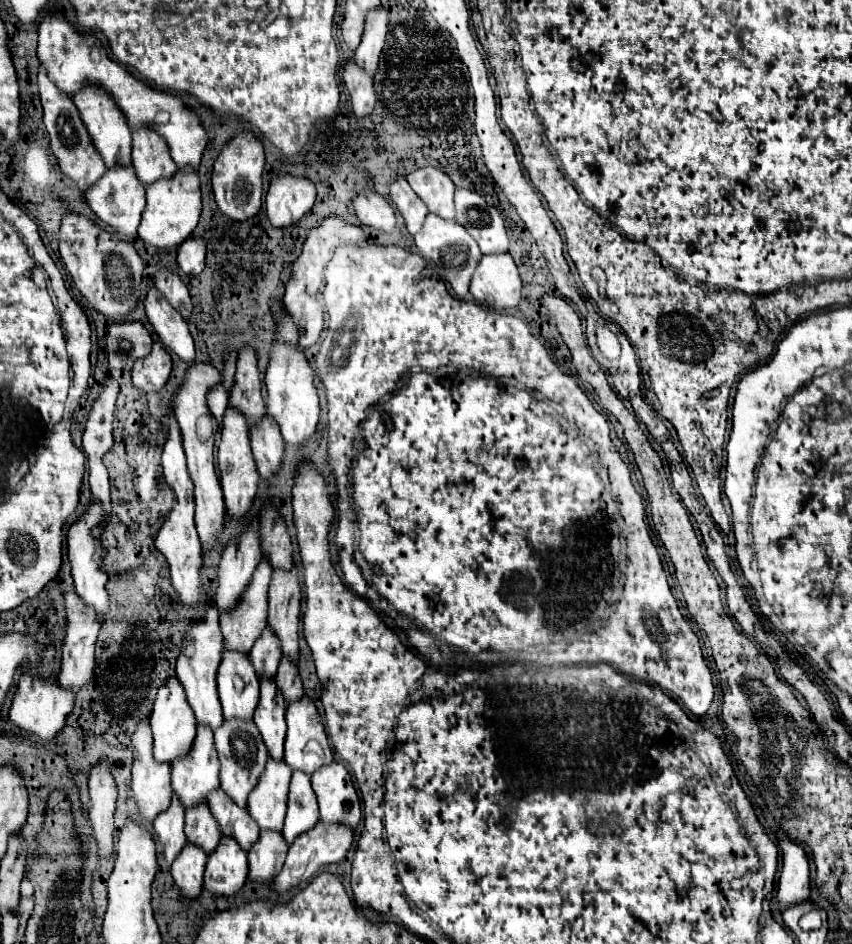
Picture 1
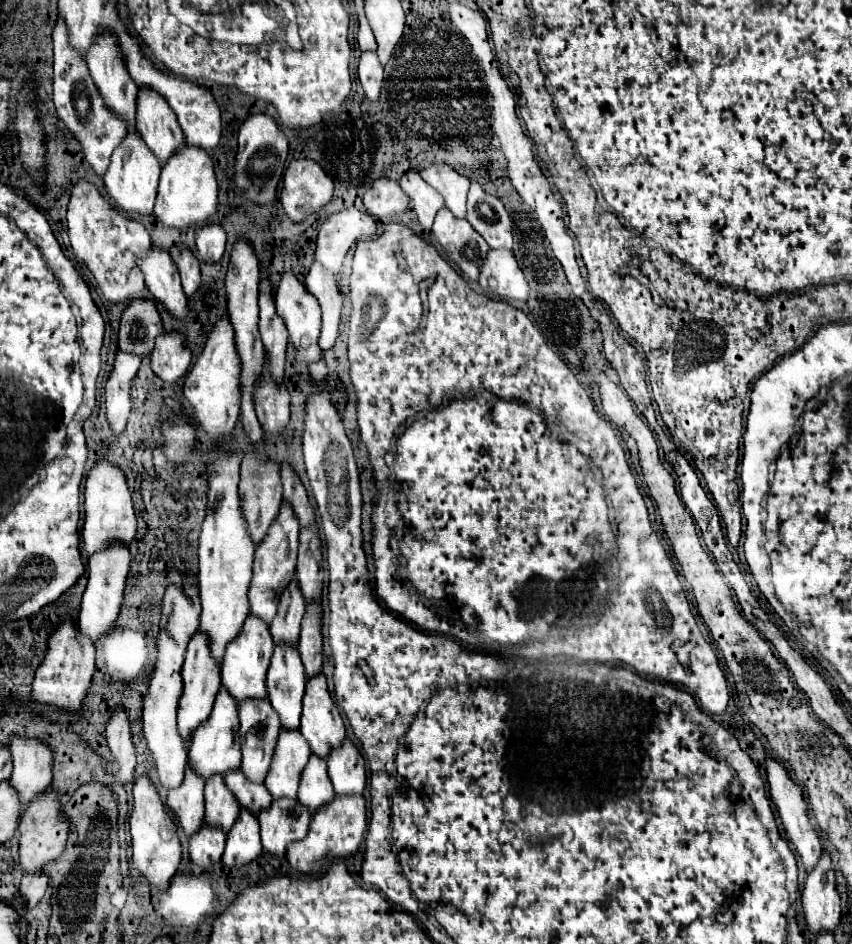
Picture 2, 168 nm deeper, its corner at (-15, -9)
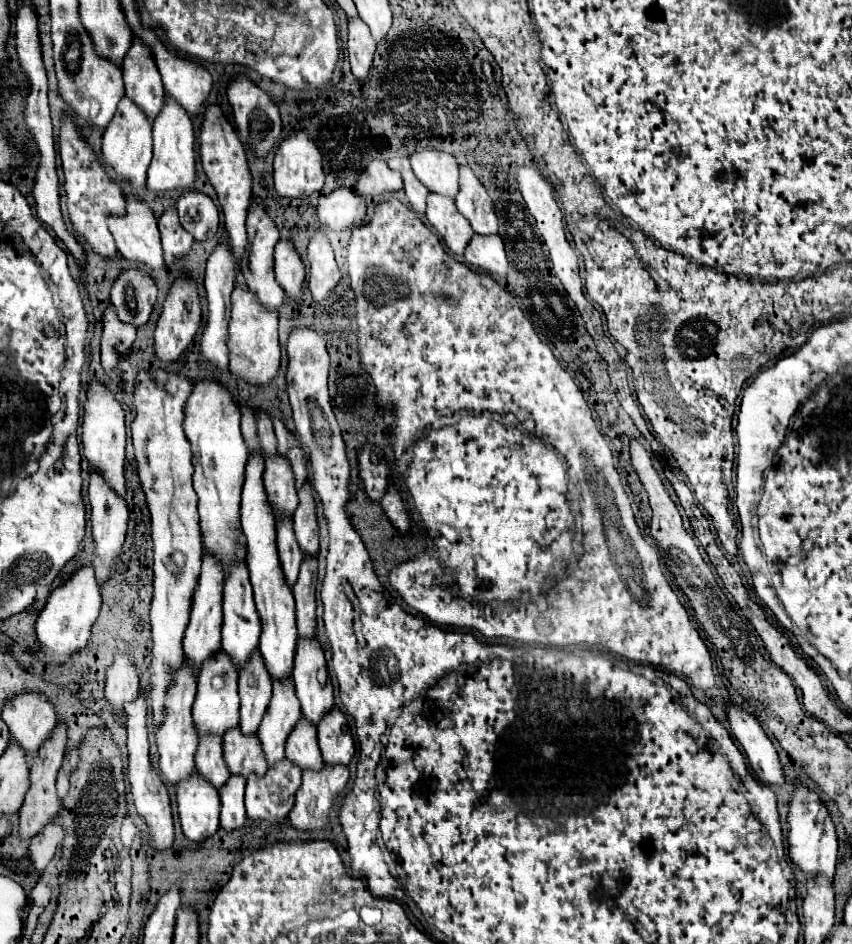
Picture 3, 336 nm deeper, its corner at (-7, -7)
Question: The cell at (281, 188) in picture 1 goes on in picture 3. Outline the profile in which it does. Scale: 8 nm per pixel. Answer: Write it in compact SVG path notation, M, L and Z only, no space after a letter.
M296 132L280 142L278 152L274 156L274 186L280 196L288 198L306 198L324 186L322 156L312 136L308 136L306 132Z

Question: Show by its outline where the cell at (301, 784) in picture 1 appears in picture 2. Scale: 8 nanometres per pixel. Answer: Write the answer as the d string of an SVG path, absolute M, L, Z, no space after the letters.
M314 754L308 760L308 766L302 772L302 782L298 788L298 800L310 814L316 814L322 806L334 800L332 782L326 772L326 760L316 758Z

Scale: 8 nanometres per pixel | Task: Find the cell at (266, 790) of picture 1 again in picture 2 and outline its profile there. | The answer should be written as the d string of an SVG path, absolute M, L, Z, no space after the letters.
M282 730L270 772L266 776L266 788L272 798L296 798L300 776L310 760L310 748L300 732Z

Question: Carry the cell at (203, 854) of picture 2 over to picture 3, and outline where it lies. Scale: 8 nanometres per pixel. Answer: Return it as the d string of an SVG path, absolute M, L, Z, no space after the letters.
M192 772L192 780L184 780L176 788L176 800L186 838L200 842L216 834L220 826L220 796L212 784L204 784Z

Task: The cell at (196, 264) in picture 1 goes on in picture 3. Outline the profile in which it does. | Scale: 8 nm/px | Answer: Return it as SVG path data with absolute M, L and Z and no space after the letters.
M188 190L182 192L182 196L176 202L180 224L196 238L196 240L208 240L216 234L220 224L220 212L210 196Z

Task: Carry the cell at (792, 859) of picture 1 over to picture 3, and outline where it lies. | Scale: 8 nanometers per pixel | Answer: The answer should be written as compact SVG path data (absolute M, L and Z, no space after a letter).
M726 708L726 718L732 734L742 744L756 778L768 786L784 784L784 772L778 762L778 754L766 732L762 730L758 718L744 708Z

